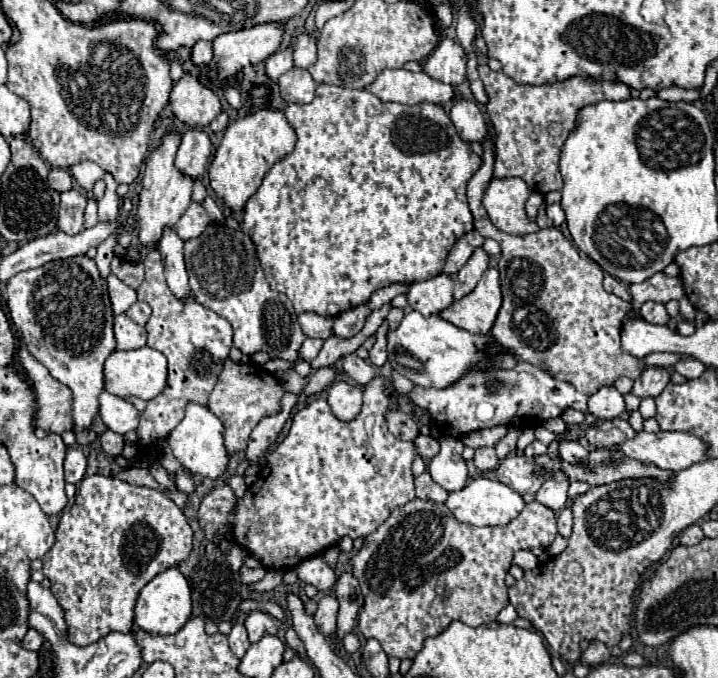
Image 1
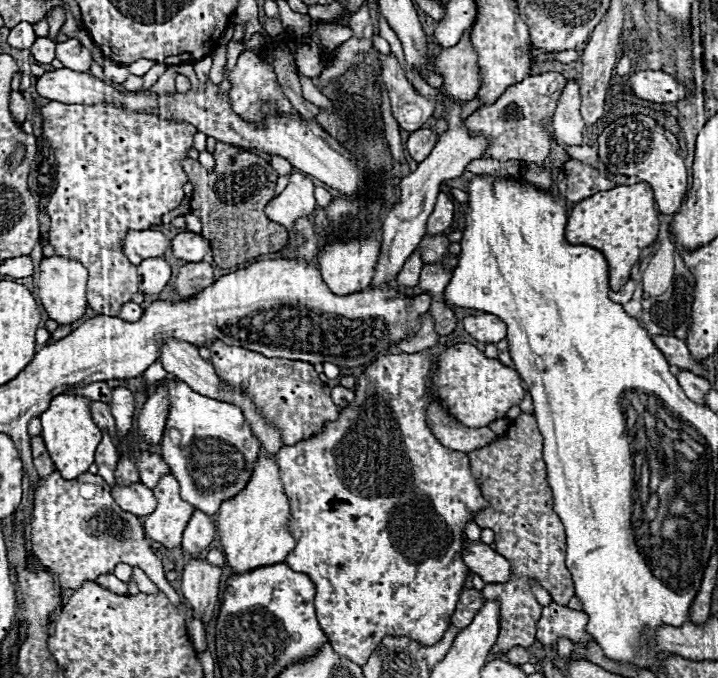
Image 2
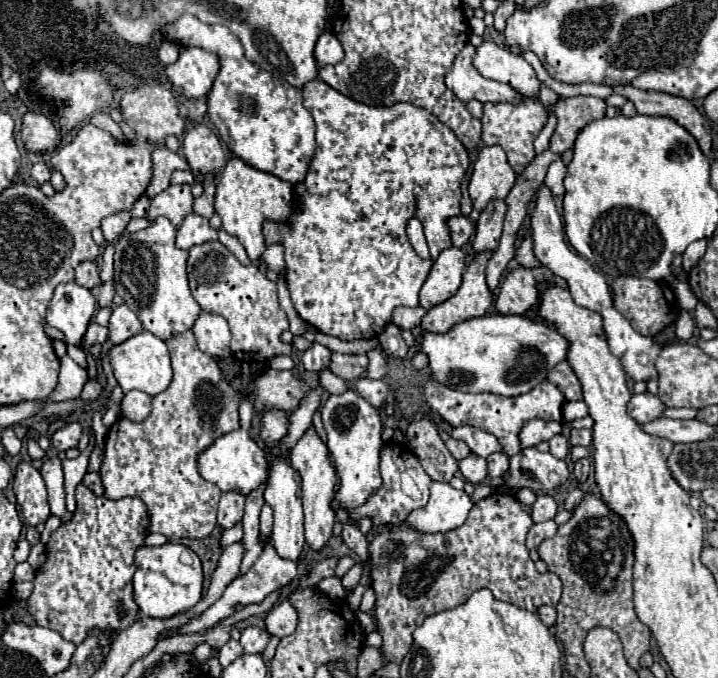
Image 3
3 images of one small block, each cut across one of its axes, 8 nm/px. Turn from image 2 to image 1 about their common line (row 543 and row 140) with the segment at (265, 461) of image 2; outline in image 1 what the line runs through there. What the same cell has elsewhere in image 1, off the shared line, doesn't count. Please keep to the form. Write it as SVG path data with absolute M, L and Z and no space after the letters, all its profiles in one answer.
M262 108L262 110L252 110L246 116L240 116L224 130L222 142L210 164L208 172L210 172L212 190L220 198L224 198L224 202L230 206L232 212L240 212L248 202L248 198L262 184L264 174L272 168L274 162L286 156L294 148L294 144L296 144L296 132L288 124L282 110Z

